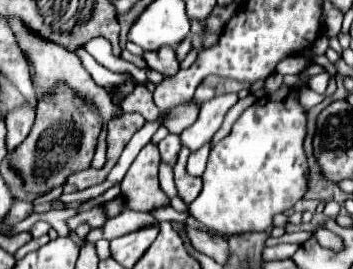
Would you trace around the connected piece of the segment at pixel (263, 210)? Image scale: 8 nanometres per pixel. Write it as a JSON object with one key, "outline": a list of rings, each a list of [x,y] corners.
{"outline":[[[282,85],[276,93],[262,97],[258,103],[250,105],[234,123],[228,137],[224,137],[212,151],[202,175],[204,189],[202,193],[188,205],[190,215],[212,233],[222,237],[242,235],[248,231],[266,231],[272,227],[272,219],[278,213],[294,207],[298,199],[306,193],[306,155],[302,149],[302,141],[306,135],[306,117],[304,109],[298,105],[298,91],[286,89]]]}

